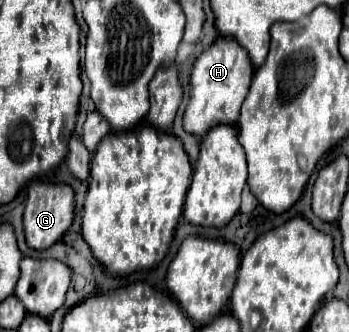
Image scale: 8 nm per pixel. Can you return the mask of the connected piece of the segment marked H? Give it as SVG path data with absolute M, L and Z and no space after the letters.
M218 38L192 64L190 96L184 110L184 130L196 138L202 138L206 132L210 132L210 128L214 128L214 124L236 124L252 74L254 68L244 48L230 38Z

